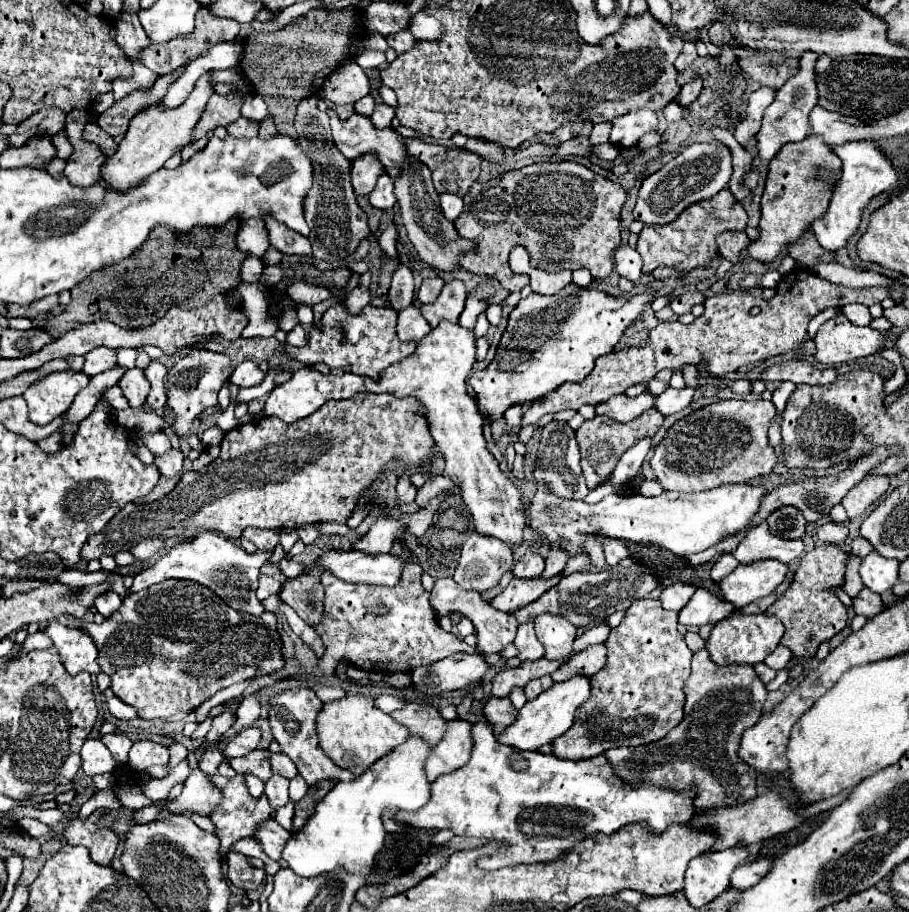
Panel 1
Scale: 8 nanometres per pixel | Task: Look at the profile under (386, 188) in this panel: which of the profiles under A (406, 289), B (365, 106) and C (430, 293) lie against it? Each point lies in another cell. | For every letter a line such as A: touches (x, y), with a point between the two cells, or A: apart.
A: apart
B: apart
C: apart

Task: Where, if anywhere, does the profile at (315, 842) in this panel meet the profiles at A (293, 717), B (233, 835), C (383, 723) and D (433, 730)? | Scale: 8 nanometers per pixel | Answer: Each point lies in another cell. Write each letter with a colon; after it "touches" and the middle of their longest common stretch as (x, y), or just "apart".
A: touches (345, 781)
B: apart
C: touches (385, 755)
D: touches (422, 739)

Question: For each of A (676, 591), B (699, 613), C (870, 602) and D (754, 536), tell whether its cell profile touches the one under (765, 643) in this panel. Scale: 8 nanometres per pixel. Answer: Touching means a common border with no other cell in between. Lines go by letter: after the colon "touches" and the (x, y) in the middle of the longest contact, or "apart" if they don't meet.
A: apart
B: touches (724, 617)
C: apart
D: apart

